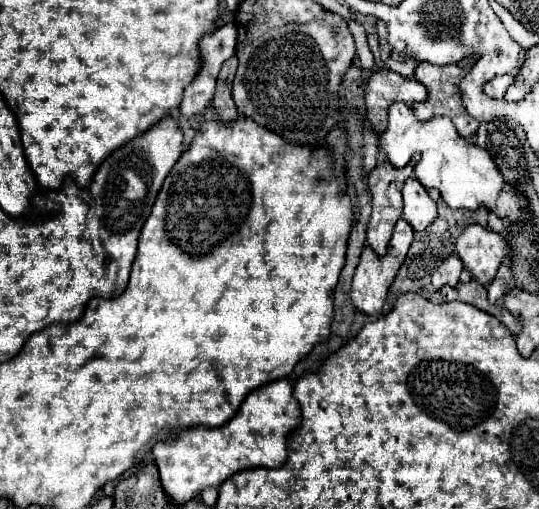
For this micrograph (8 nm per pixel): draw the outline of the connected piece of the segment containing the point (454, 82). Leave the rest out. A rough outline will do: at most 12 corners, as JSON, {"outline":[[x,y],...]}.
{"outline":[[473,57],[437,67],[419,63],[415,79],[427,101],[413,105],[419,121],[449,117],[461,137],[479,123],[461,103],[459,83]]}

